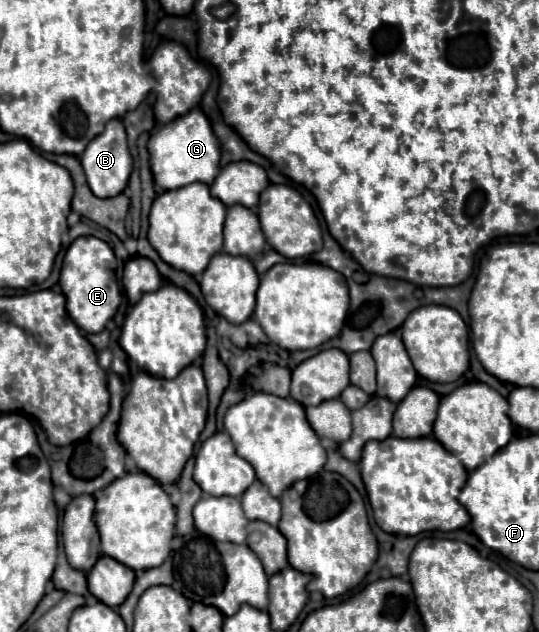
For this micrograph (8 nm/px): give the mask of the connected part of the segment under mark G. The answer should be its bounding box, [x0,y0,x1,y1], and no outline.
[148,108,222,190]

